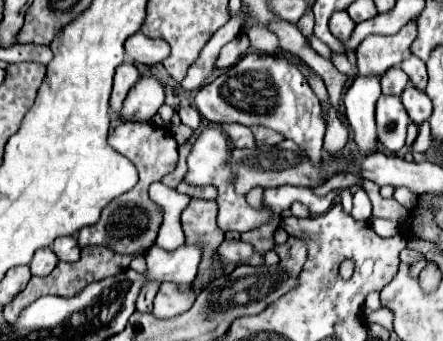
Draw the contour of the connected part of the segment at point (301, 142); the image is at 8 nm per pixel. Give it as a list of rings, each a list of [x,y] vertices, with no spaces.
[[[246,53],[234,67],[196,93],[196,107],[200,115],[212,123],[262,125],[274,129],[276,133],[282,133],[284,139],[292,139],[316,167],[322,165],[322,139],[326,127],[320,101],[302,71],[284,55]]]

